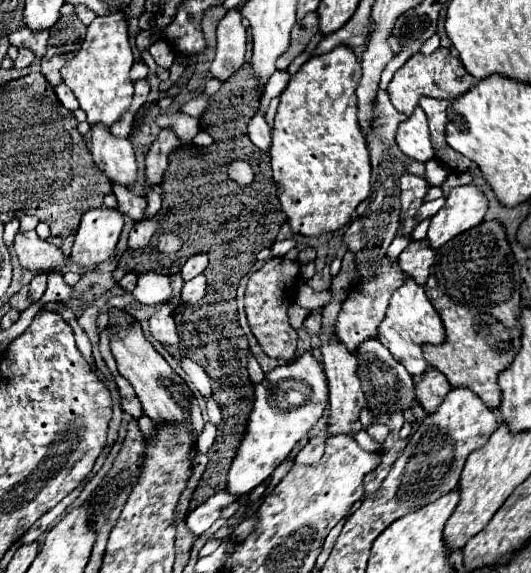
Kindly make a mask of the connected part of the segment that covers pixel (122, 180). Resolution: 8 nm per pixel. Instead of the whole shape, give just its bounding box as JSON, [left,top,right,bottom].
[92,127,138,187]

